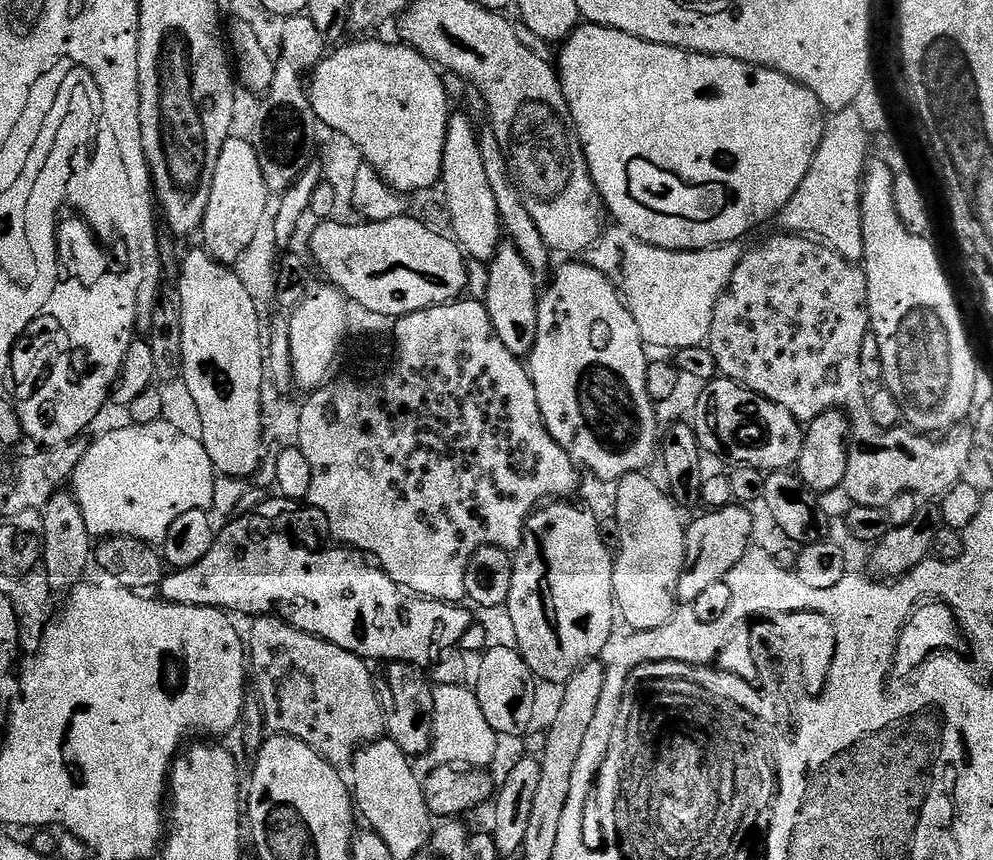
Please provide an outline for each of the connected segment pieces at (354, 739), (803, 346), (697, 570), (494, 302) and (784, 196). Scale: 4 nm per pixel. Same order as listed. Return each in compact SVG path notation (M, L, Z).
M275 614L255 617L251 624L248 636L246 632L246 656L250 661L251 683L252 680L256 683L254 696L260 701L269 733L292 736L306 742L310 750L337 766L347 765L357 748L372 744L385 735L384 711L376 694L374 672L368 669L371 667L361 656L298 630Z
M779 234L772 236L769 240L761 242L757 248L752 248L743 253L740 262L730 282L728 288L720 295L714 308L712 321L710 322L710 334L706 341L706 346L714 354L714 362L721 377L733 380L735 384L741 384L743 388L748 388L751 392L757 392L759 396L764 396L770 402L782 406L782 410L790 410L794 419L799 420L801 425L807 426L819 415L826 414L827 411L836 409L844 412L851 420L851 439L848 441L848 469L843 486L850 492L850 498L855 505L862 507L874 507L887 509L887 504L895 502L899 496L904 496L907 492L913 492L916 496L935 496L944 497L950 489L960 481L965 479L964 467L968 464L968 459L972 456L972 448L977 447L976 434L971 427L957 426L951 428L949 432L940 435L913 432L907 426L899 428L882 428L870 418L870 406L868 396L864 388L866 381L862 374L861 351L862 340L870 331L870 321L868 319L868 275L864 273L863 267L859 263L842 258L834 249L827 247L807 236L795 234Z
M731 507L719 510L708 510L705 516L687 525L684 541L686 542L686 558L682 566L682 578L678 578L677 601L681 605L691 606L702 593L714 582L725 582L734 566L737 566L749 550L752 536L751 511L744 510L739 516Z
M510 242L501 243L487 269L488 285L482 303L488 308L490 322L498 338L502 338L502 346L510 354L526 358L534 350L534 338L538 334L538 277Z
M587 22L575 28L559 48L560 85L576 123L576 133L582 142L594 186L604 200L607 215L611 219L613 216L616 219L613 221L634 238L650 246L675 252L693 252L699 248L735 244L743 241L743 236L754 231L759 224L764 224L767 220L775 221L786 202L794 198L798 186L802 186L802 178L806 178L806 170L810 170L810 162L814 162L814 154L822 142L826 119L824 107L818 102L816 95L806 90L806 86L786 78L781 72L759 68L756 64L747 64L729 56L707 56L701 52L688 52L684 48L646 42L642 38L634 38L634 34L622 34L622 30Z

